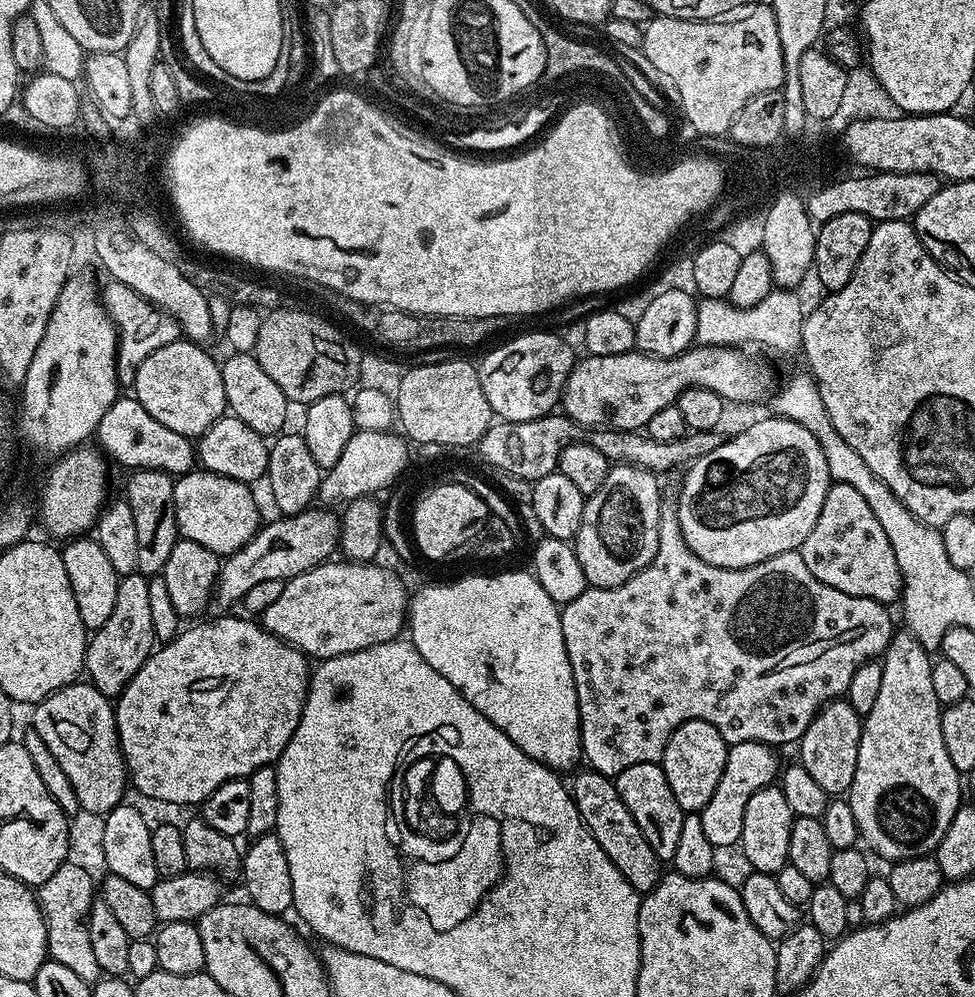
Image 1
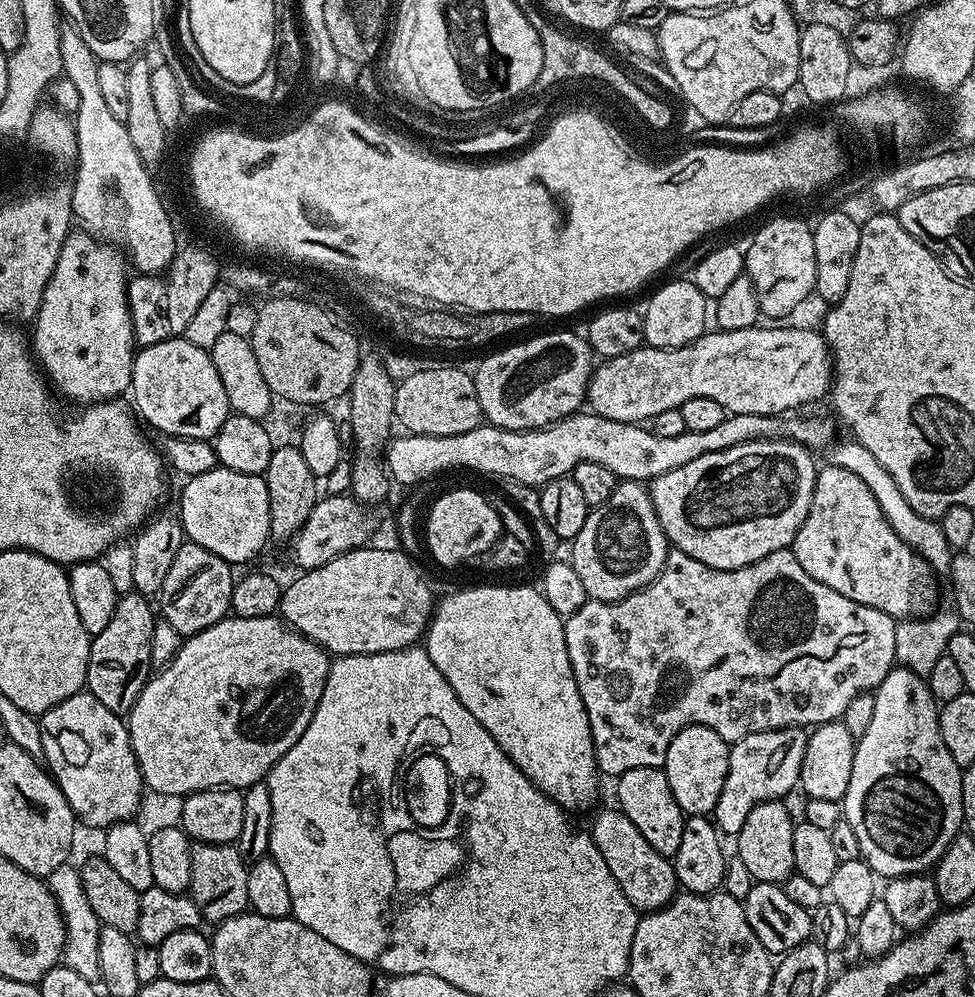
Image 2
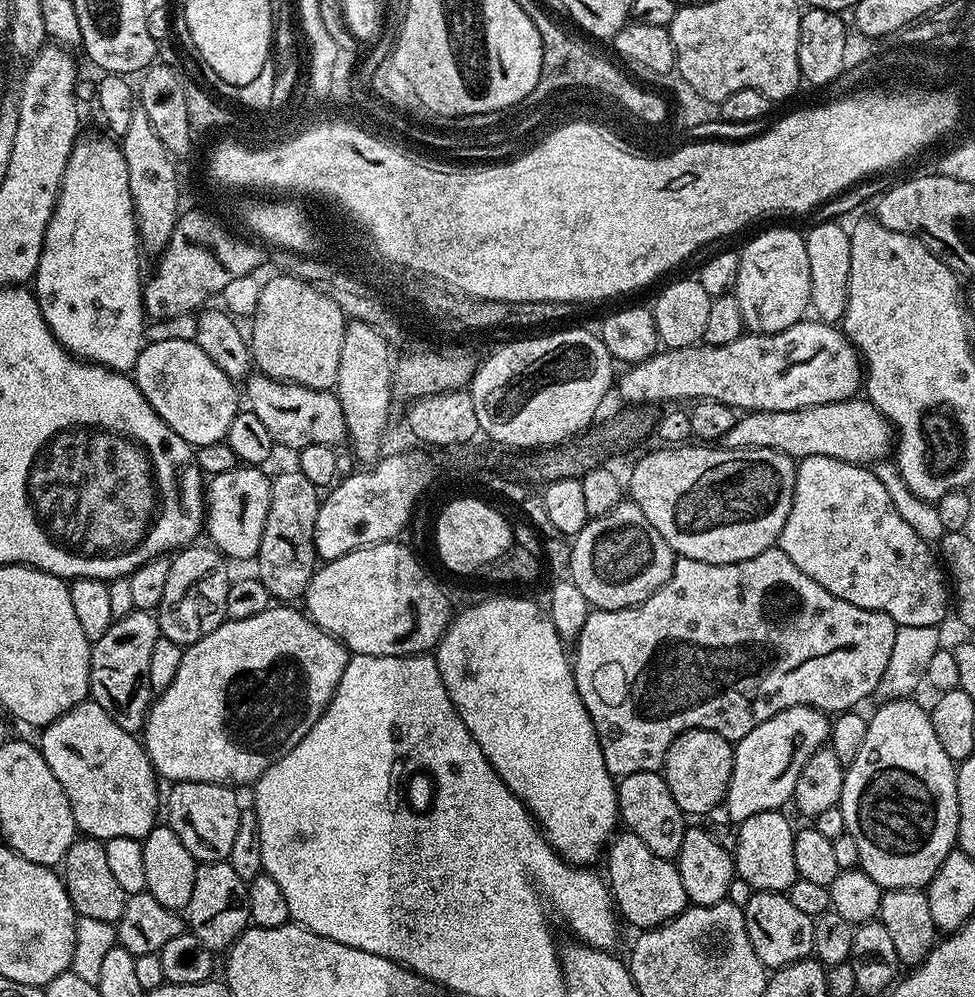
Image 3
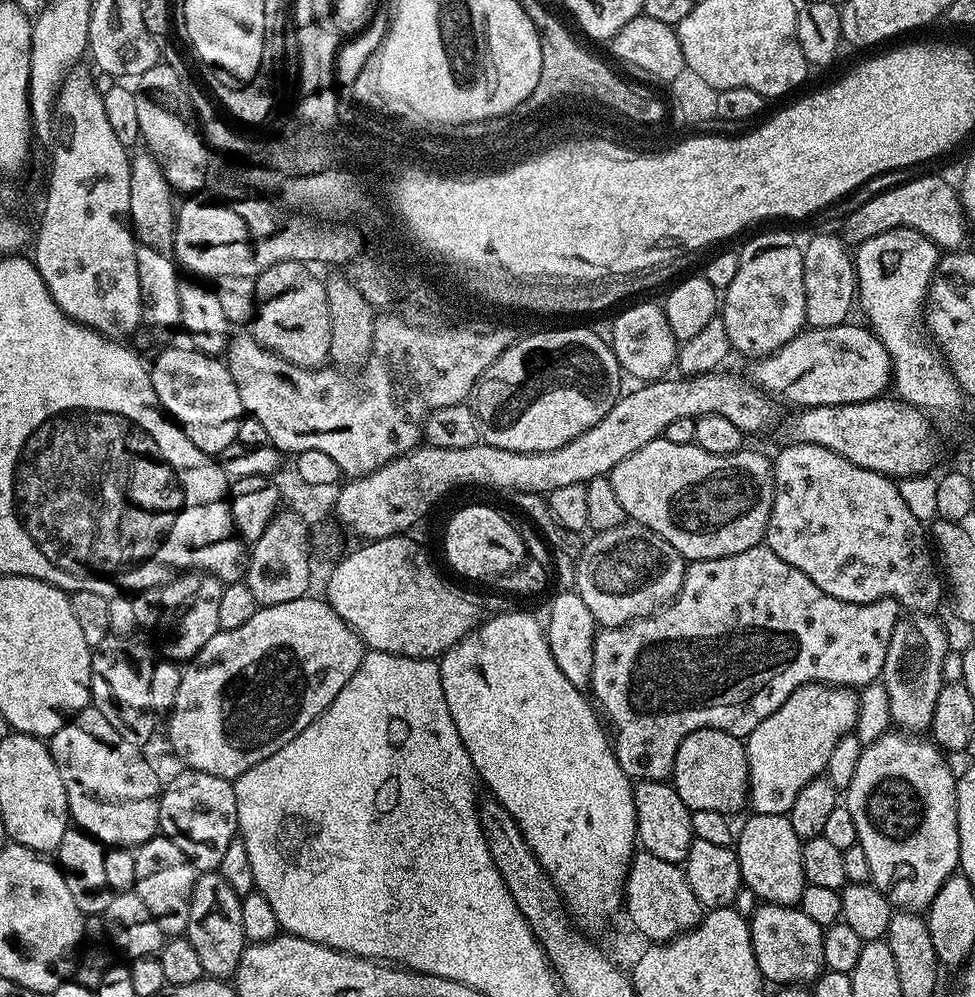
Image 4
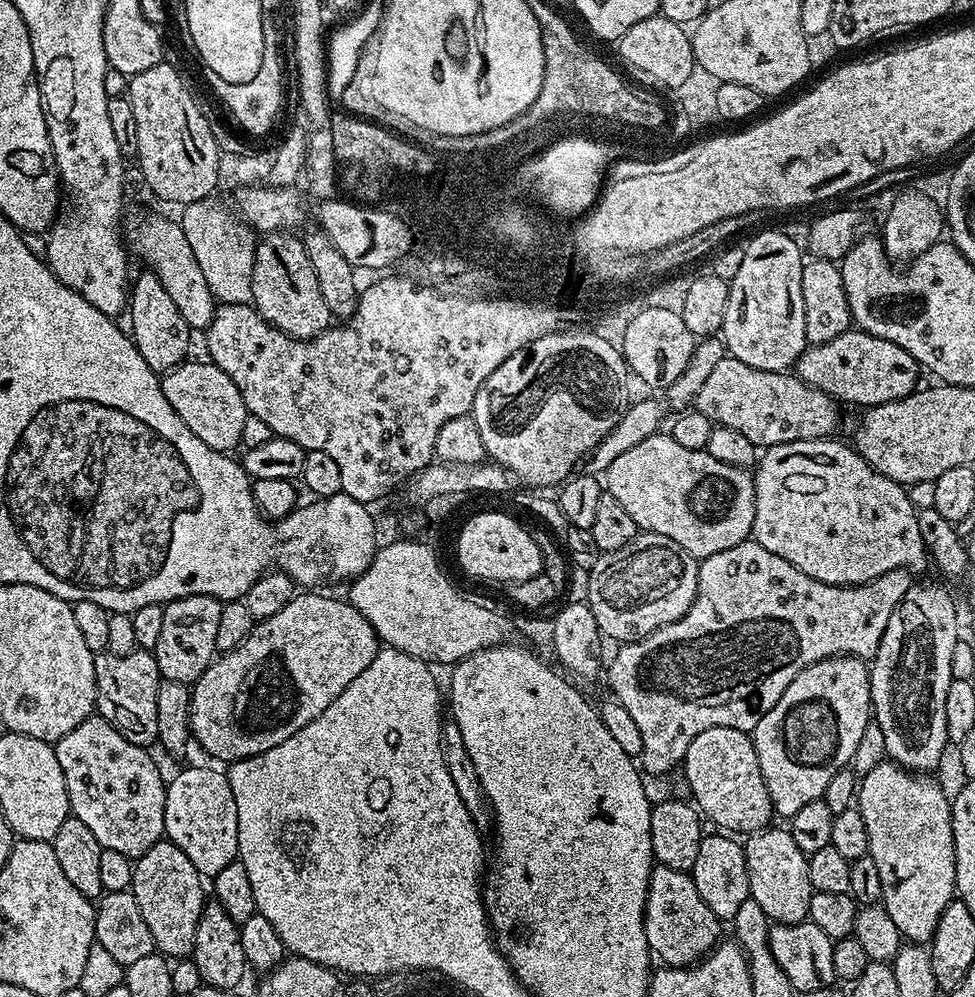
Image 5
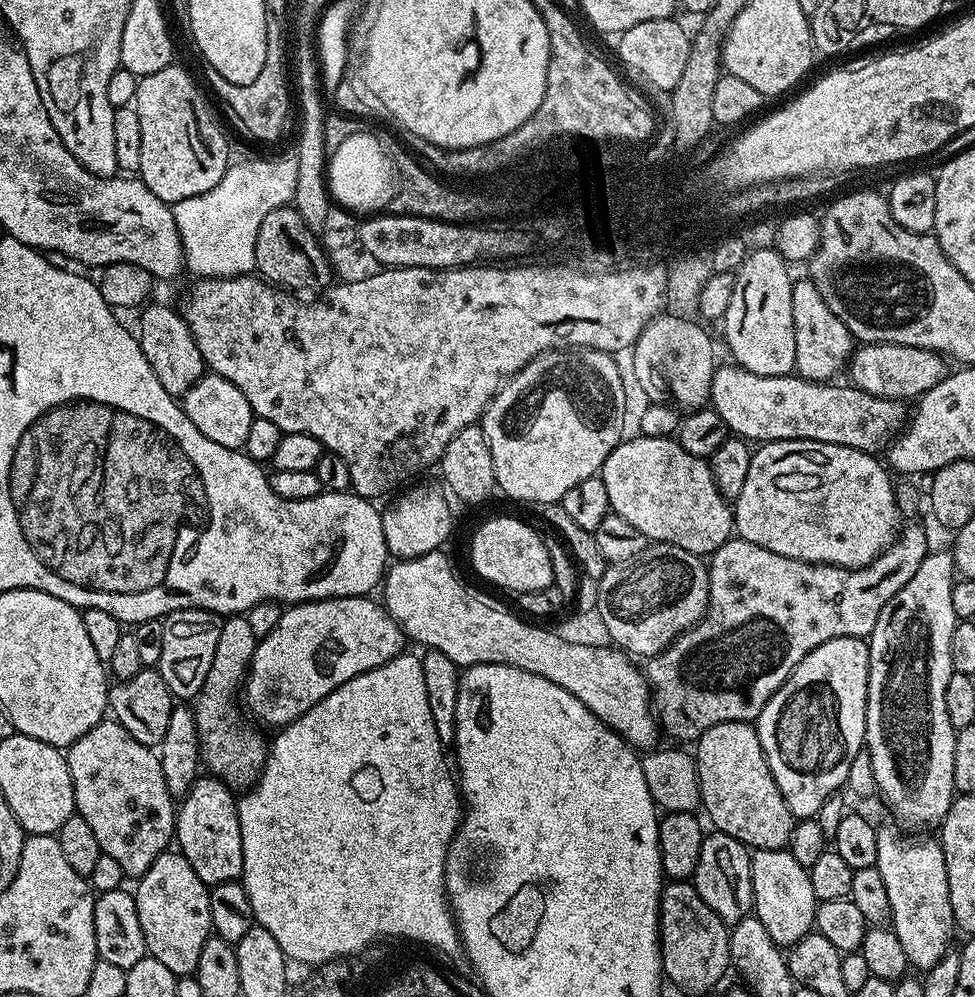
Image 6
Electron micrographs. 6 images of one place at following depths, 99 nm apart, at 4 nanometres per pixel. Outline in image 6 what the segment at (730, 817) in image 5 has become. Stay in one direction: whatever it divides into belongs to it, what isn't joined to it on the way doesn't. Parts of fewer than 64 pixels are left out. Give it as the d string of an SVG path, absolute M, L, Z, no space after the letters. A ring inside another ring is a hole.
M747 720L722 722L718 726L710 726L700 734L694 748L701 788L700 802L703 811L708 811L708 816L712 819L711 827L717 832L724 832L730 838L740 840L749 850L787 848L794 817L790 806L786 806L786 798L782 798L782 790L778 790L778 782L774 782L770 774L770 766L766 762L766 754L762 750L762 742L755 727Z

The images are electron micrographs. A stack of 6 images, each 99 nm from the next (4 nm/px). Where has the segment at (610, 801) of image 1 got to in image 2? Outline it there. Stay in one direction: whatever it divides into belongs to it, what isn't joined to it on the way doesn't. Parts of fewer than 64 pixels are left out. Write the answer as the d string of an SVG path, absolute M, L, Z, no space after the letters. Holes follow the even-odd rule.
M619 807L604 808L592 820L590 835L598 846L598 854L602 854L606 866L610 866L610 874L614 874L614 882L622 886L622 894L630 898L630 902L641 913L655 912L664 908L672 897L677 895L676 869L669 857L658 854L642 834L638 834L638 826L626 818Z

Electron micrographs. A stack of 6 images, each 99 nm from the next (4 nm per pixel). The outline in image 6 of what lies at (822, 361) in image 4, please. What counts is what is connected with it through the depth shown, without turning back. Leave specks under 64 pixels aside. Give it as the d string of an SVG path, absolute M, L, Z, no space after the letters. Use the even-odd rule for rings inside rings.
M867 342L861 343L853 351L846 369L847 375L852 375L851 383L866 394L901 402L912 402L923 396L931 388L938 386L938 382L946 379L949 371L949 361L931 348Z

